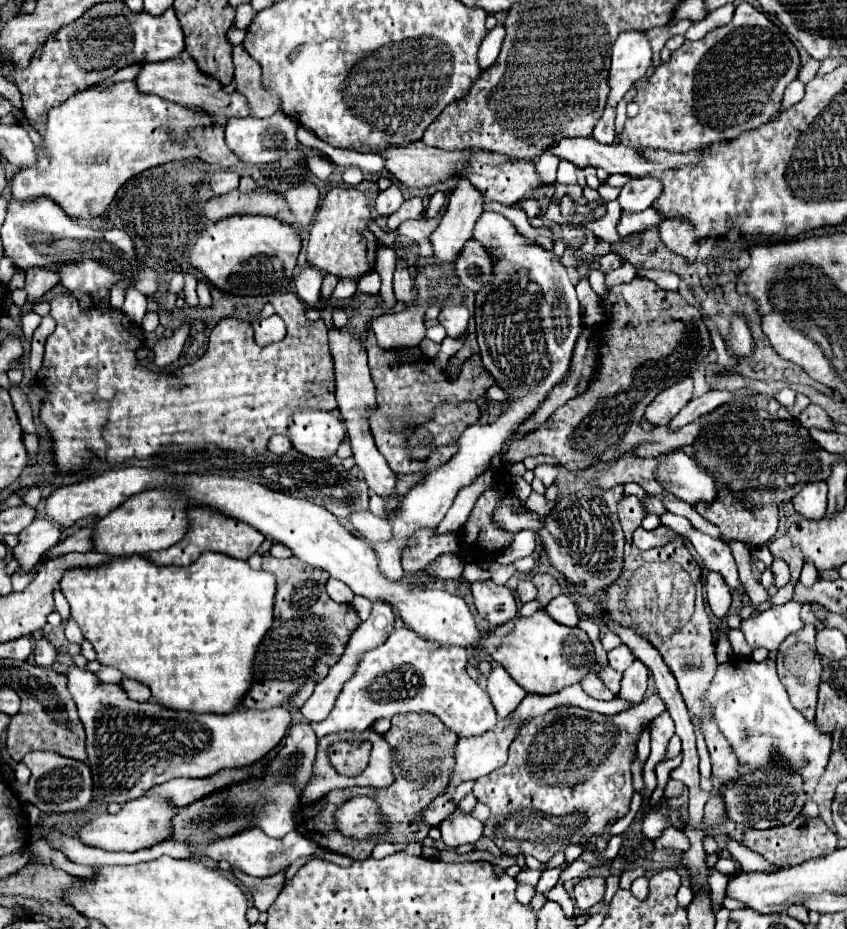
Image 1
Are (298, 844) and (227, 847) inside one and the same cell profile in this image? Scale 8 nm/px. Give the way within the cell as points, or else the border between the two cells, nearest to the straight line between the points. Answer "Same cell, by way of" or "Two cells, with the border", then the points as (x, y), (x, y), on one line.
Same cell, by way of (295, 849), (284, 849)

